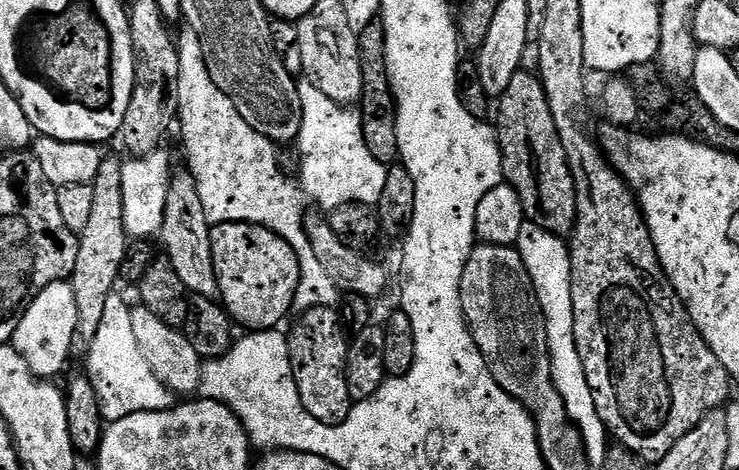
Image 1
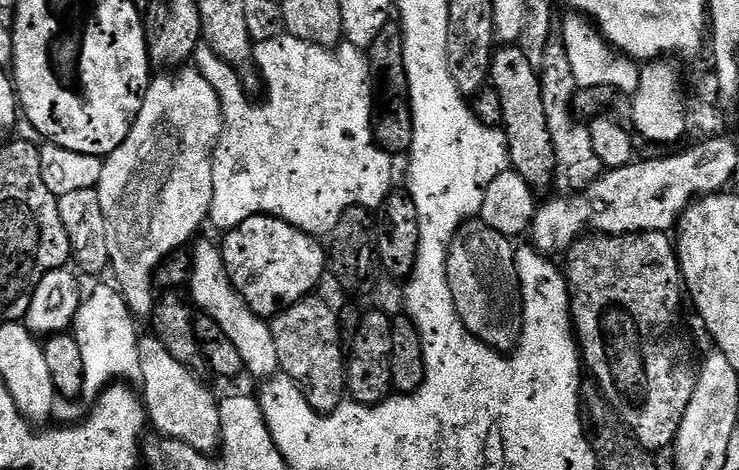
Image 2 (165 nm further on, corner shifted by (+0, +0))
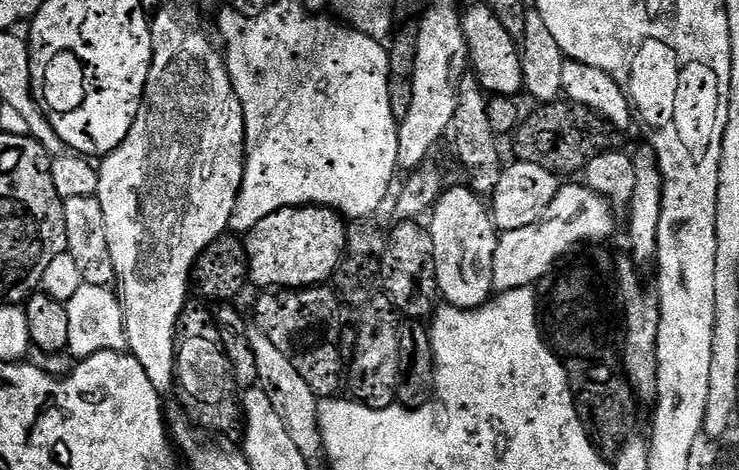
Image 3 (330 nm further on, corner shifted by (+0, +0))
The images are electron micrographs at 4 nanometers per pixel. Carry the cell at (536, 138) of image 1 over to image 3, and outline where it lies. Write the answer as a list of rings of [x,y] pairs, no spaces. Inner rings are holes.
[[[480,2],[473,8],[464,8],[460,29],[464,32],[468,47],[468,62],[471,75],[478,78],[485,93],[498,96],[519,97],[524,92],[524,75],[520,61],[517,37],[512,36],[502,22],[489,10],[487,3]]]

